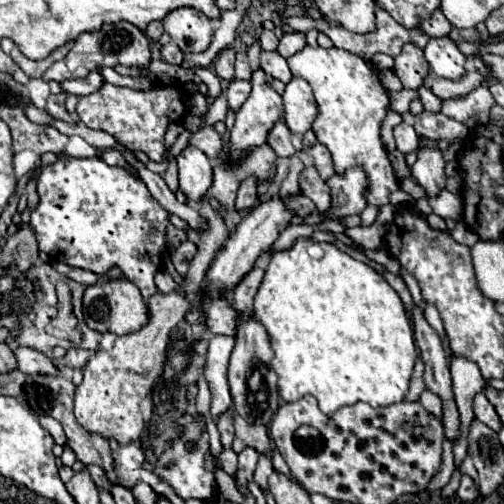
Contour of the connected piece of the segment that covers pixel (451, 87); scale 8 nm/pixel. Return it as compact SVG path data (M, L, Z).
M474 71L474 73L466 73L462 79L458 81L450 81L450 79L424 79L424 85L428 89L432 89L432 93L440 99L458 99L464 97L466 93L470 93L472 89L480 87L482 81L486 79L486 75Z

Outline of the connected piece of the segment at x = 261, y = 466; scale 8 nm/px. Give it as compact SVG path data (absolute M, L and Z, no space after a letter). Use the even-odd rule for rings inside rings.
M260 455L258 467L256 467L256 471L254 471L254 481L256 481L262 489L268 485L268 477L270 477L270 473L274 473L274 469L272 469L272 461L270 461L268 457Z

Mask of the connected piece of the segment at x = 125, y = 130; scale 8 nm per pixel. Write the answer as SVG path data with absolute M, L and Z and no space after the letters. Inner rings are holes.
M104 83L92 95L78 101L78 117L90 129L102 129L114 135L132 151L144 151L152 161L164 159L164 135L170 123L180 121L188 109L188 93L172 85L156 85L150 91L134 91L130 87L116 87Z

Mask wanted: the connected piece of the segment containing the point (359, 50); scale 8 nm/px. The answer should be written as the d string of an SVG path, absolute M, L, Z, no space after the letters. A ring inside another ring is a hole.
M376 9L376 29L370 31L370 33L352 33L352 31L346 31L346 29L338 27L338 25L330 25L326 19L296 17L296 15L286 15L286 13L280 15L280 19L282 19L282 23L286 23L288 27L292 27L292 29L296 29L296 31L318 29L320 33L324 33L324 35L328 35L328 37L332 39L334 47L344 49L344 51L350 51L350 53L354 53L354 55L358 55L358 57L362 57L362 59L366 59L366 61L370 61L376 53L386 53L386 55L390 55L390 57L396 57L396 55L402 51L402 45L408 43L408 41L416 43L418 47L426 47L426 43L428 43L428 37L426 37L420 29L412 29L412 31L404 29L402 25L398 25L398 23L396 23L386 11L382 11L382 9Z

